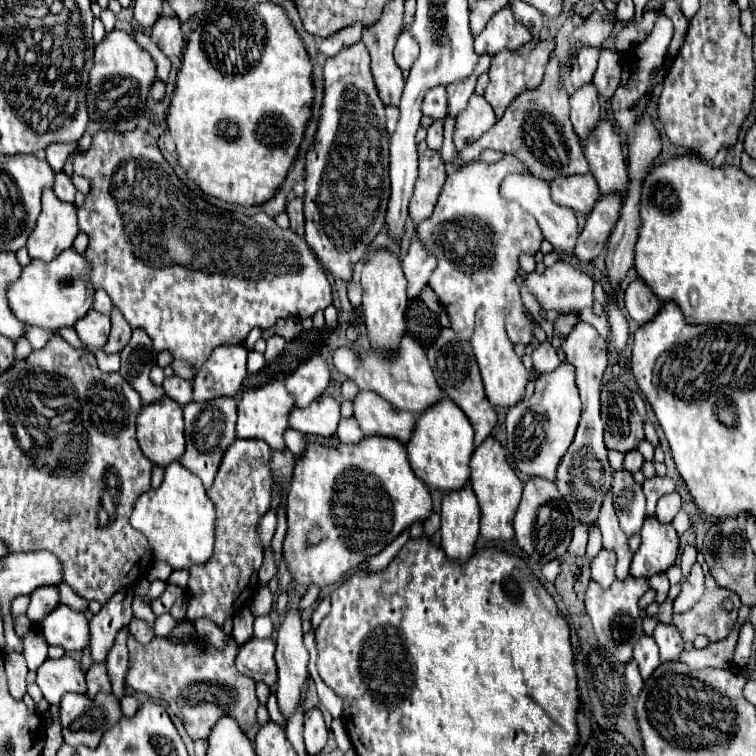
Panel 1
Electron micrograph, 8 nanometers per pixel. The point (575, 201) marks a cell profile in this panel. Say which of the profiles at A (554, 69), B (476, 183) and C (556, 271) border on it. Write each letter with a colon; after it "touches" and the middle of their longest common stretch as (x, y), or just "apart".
A: touches (568, 175)
B: apart
C: apart

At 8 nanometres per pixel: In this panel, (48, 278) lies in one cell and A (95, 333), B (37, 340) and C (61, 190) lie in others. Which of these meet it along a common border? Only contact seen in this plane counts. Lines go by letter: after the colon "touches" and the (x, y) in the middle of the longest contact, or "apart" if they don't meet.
A: touches (81, 316)
B: touches (38, 328)
C: apart

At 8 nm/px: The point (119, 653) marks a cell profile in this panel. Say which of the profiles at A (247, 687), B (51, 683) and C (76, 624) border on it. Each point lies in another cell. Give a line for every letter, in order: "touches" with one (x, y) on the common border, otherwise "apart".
A: touches (128, 659)
B: apart
C: apart

